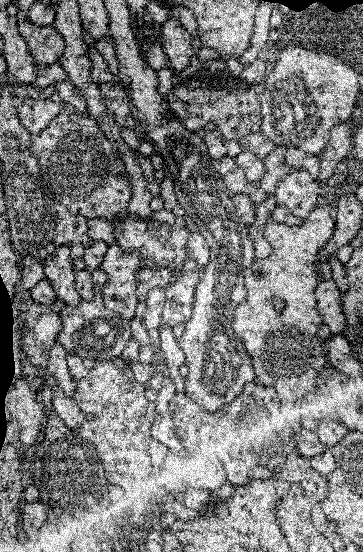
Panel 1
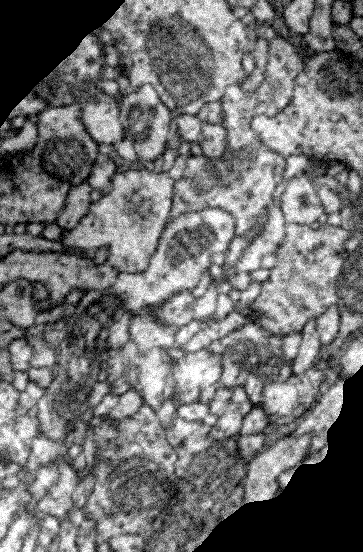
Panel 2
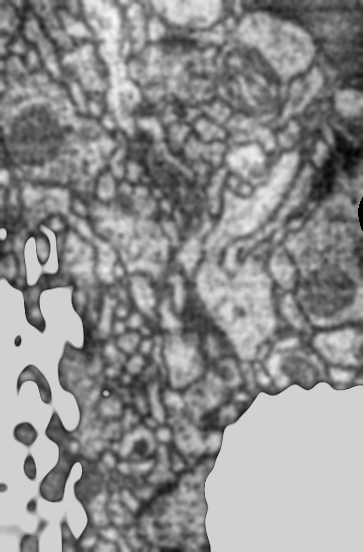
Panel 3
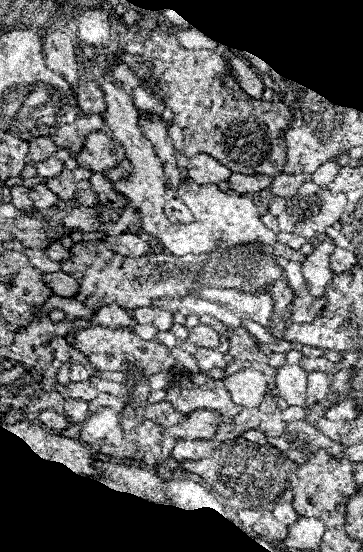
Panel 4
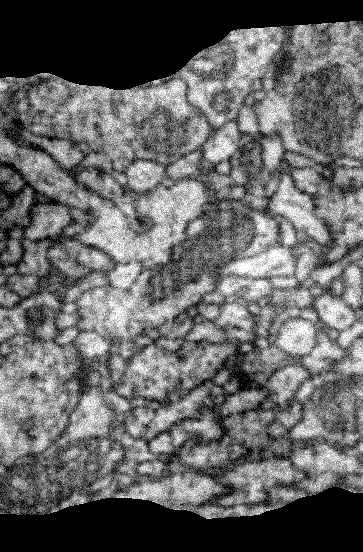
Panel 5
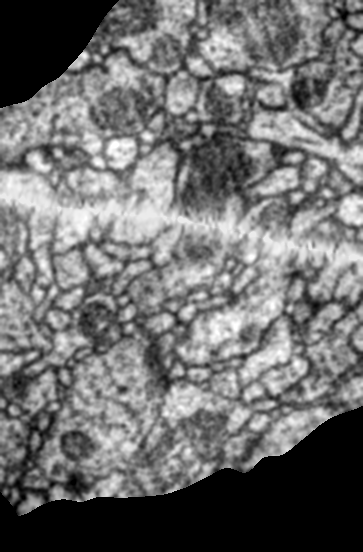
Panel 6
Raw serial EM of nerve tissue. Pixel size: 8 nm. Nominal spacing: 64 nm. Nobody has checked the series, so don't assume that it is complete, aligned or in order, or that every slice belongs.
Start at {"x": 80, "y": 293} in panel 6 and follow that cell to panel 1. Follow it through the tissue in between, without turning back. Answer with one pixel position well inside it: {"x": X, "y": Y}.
{"x": 224, "y": 166}

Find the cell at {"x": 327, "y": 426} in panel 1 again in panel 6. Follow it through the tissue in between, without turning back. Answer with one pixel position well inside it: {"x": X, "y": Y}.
{"x": 280, "y": 126}

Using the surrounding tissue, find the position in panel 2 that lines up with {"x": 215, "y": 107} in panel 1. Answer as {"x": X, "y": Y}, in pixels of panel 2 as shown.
{"x": 1, "y": 420}

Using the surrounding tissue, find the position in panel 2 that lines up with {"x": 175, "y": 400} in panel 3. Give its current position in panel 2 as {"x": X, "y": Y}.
{"x": 247, "y": 207}

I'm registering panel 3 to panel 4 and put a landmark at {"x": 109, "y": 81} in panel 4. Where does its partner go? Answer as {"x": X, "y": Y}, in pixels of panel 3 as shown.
{"x": 309, "y": 137}

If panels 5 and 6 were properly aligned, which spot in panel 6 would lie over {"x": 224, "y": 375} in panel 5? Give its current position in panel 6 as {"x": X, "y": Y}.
{"x": 288, "y": 308}

